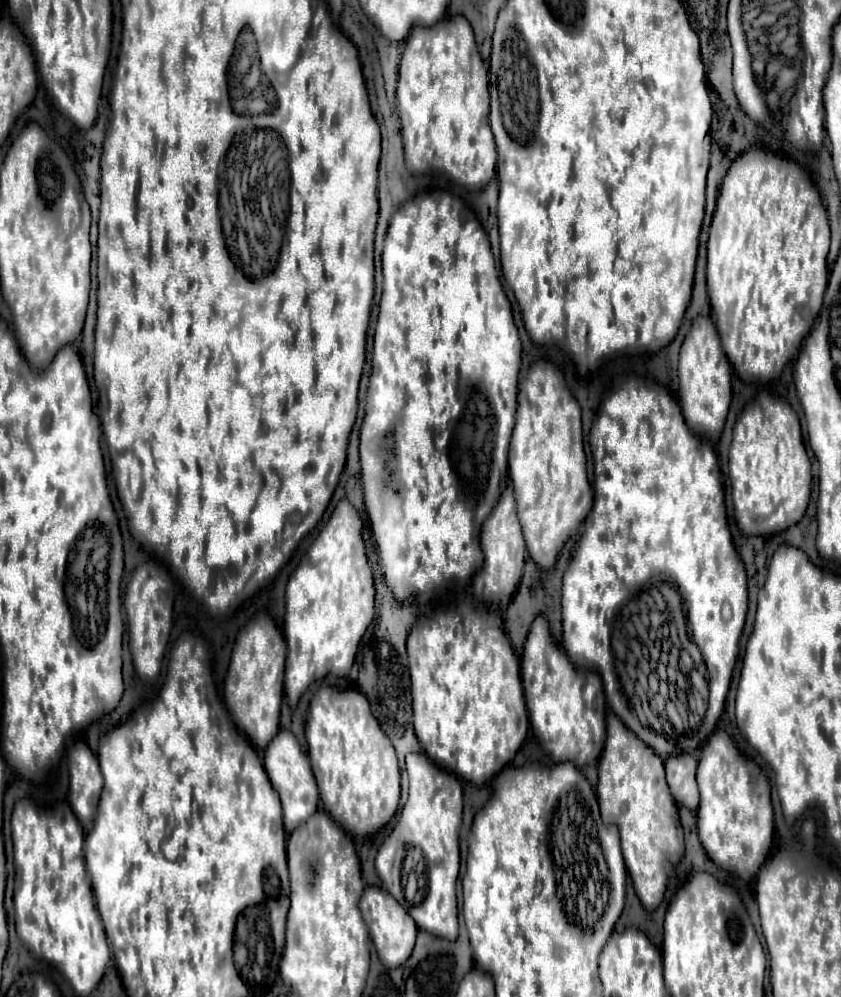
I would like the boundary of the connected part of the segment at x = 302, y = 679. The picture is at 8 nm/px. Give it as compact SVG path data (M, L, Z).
M347 499L339 501L329 523L289 577L283 635L287 643L285 695L291 709L297 707L313 681L325 675L349 675L357 645L373 621L375 587L361 529L363 523L353 505Z

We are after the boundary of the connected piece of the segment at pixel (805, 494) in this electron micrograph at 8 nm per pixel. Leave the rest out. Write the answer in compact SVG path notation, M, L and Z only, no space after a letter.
M759 393L757 399L743 409L733 429L733 443L729 451L729 479L735 521L745 537L771 537L801 521L811 499L811 463L801 439L799 419L787 401L777 399L769 393Z

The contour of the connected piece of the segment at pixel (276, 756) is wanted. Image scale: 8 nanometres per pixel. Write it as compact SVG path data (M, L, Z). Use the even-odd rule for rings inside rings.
M281 729L275 739L269 743L269 747L265 749L265 757L263 757L263 767L267 771L267 777L273 785L273 789L279 793L281 797L281 805L283 805L283 825L285 831L291 833L295 827L299 827L299 823L307 821L315 811L317 811L317 803L319 803L319 791L317 791L317 783L309 765L307 755L301 751L295 735L287 729Z

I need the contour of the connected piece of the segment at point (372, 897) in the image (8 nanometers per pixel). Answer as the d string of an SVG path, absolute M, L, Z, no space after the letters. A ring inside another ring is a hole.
M367 887L359 901L359 909L363 913L363 921L369 929L369 935L373 939L373 945L377 949L381 963L389 969L403 965L415 947L415 937L417 937L415 921L403 911L403 907L399 907L399 903L393 899L393 895L381 887Z

